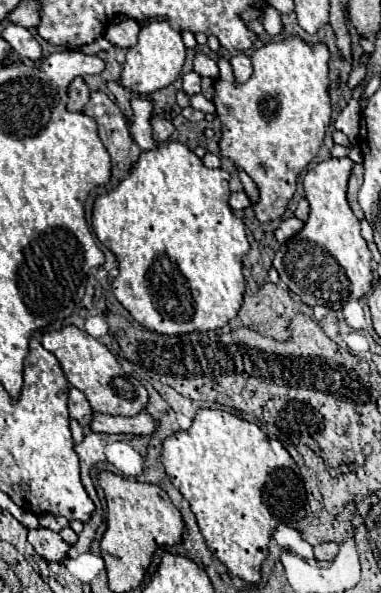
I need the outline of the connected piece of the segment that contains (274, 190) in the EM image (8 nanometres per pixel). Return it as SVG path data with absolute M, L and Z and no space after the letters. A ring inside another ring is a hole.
M291 36L279 44L267 44L251 54L253 74L241 86L233 86L233 72L229 60L219 58L219 78L215 80L215 106L221 120L221 154L229 158L239 170L245 170L253 182L259 186L261 198L253 206L259 222L273 222L283 216L295 190L299 174L313 162L323 142L325 130L331 124L331 104L329 104L329 70L327 70L329 50L325 44L309 46L301 38Z

